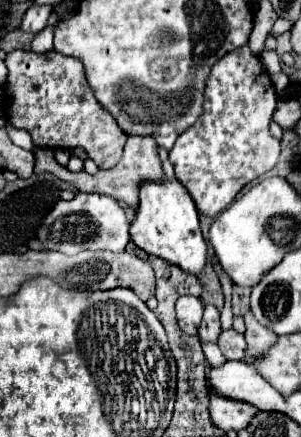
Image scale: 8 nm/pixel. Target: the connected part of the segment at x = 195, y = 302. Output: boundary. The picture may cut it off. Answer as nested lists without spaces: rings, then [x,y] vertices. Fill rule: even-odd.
[[[184,295],[176,301],[176,317],[178,325],[186,335],[196,335],[198,325],[202,321],[202,301],[200,297]]]

